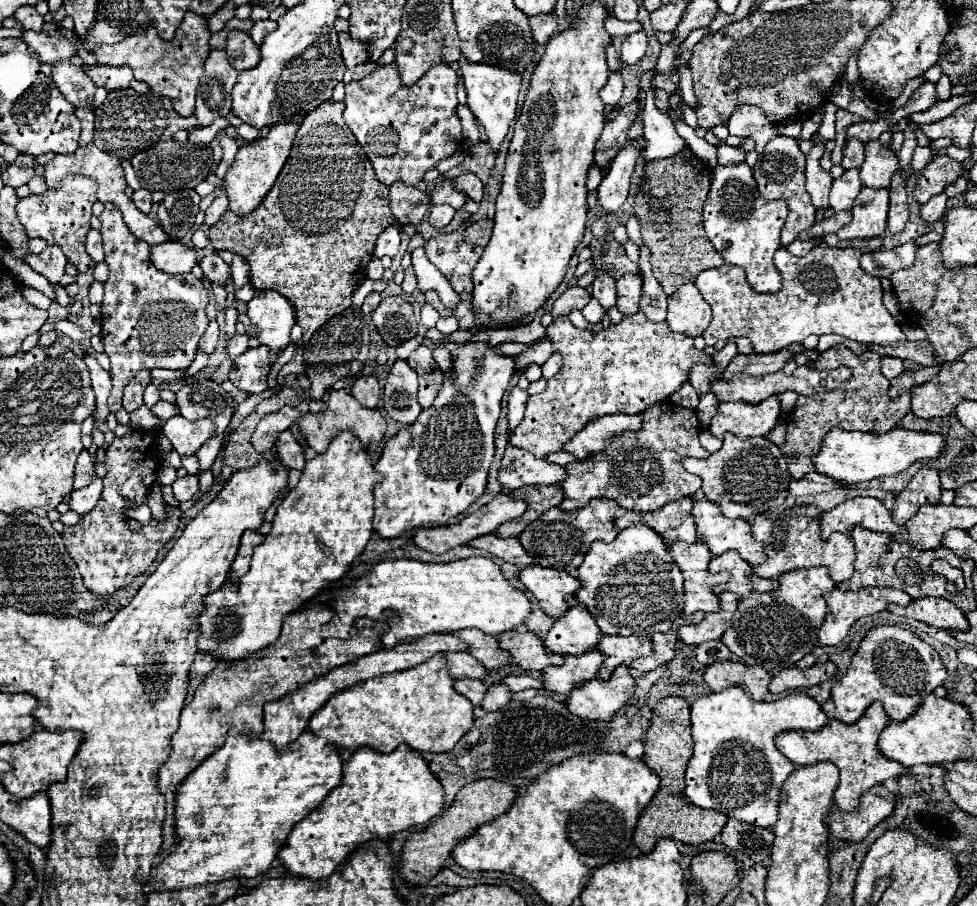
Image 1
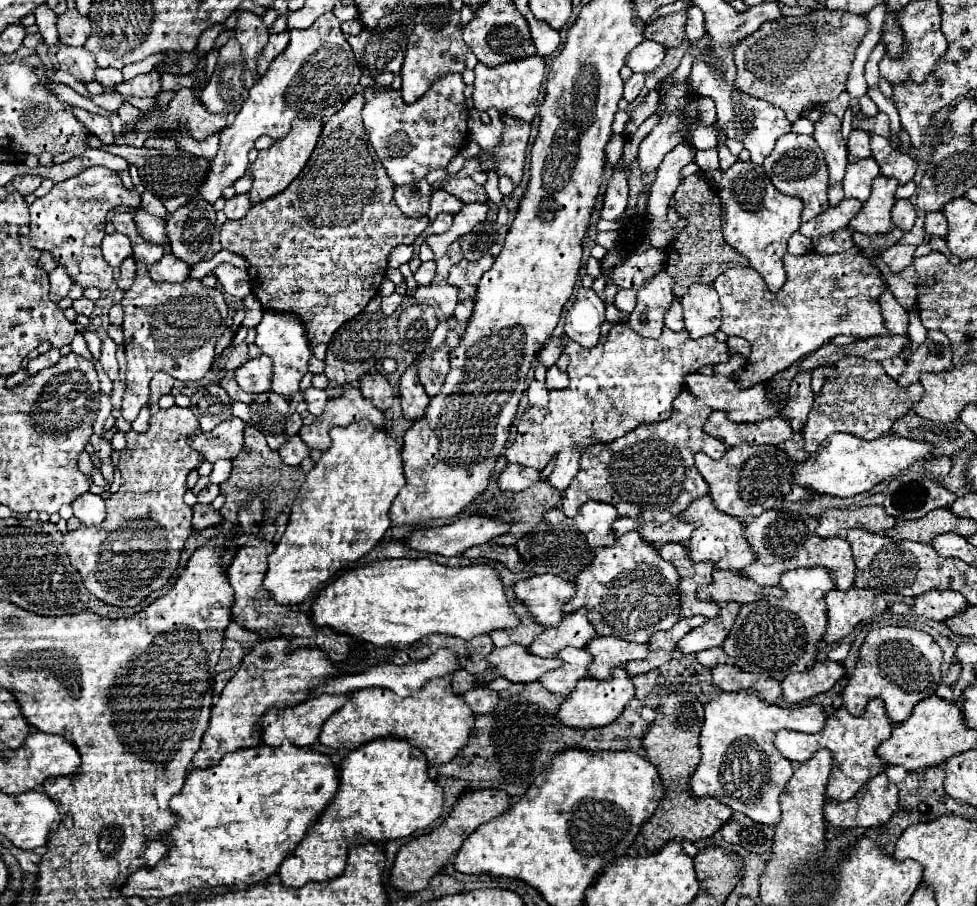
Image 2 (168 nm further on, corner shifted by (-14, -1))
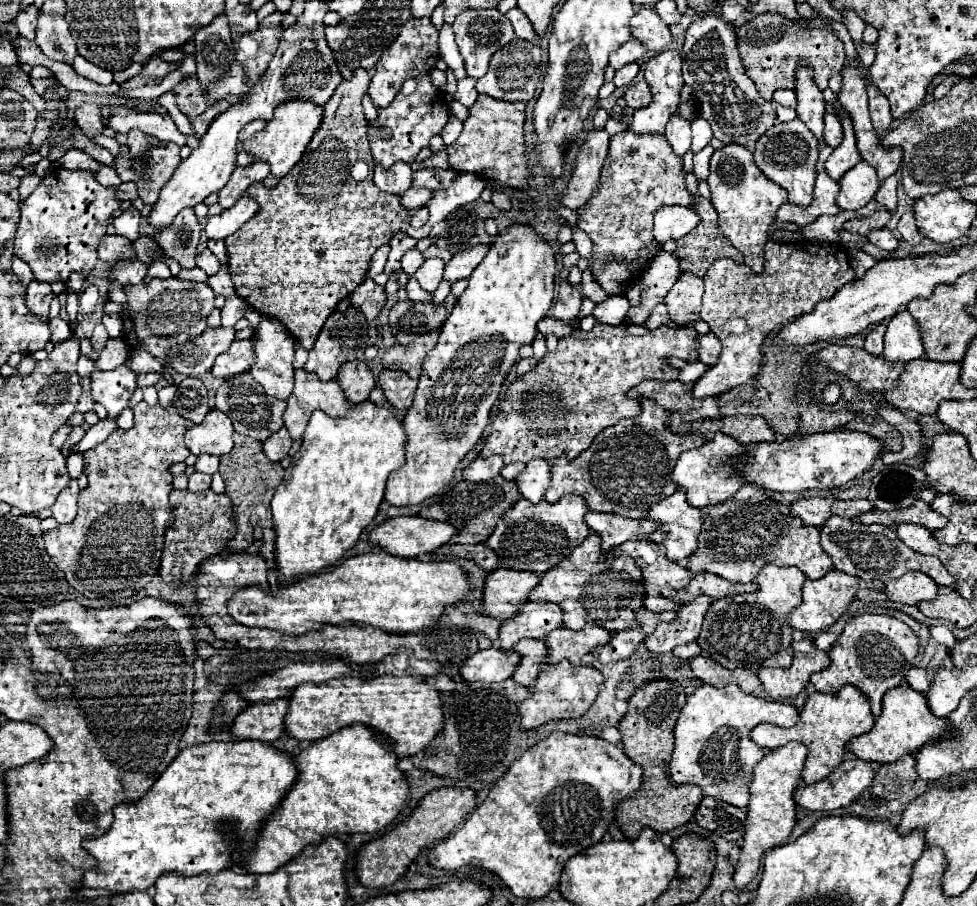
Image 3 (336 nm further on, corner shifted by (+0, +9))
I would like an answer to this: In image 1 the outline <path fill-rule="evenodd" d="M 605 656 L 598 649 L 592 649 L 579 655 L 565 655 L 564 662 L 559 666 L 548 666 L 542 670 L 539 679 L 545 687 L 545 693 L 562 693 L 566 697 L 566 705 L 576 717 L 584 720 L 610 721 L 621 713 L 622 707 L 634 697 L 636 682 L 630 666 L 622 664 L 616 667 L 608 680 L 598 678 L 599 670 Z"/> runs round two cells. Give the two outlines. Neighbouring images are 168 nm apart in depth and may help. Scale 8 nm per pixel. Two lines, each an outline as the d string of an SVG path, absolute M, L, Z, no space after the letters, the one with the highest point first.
M598 649L579 655L565 655L561 665L545 667L539 679L545 687L545 693L557 692L568 696L576 687L598 679L604 660L605 656Z
M622 664L608 680L593 679L573 689L566 697L566 705L576 717L608 722L621 713L622 707L634 697L635 689L633 671Z

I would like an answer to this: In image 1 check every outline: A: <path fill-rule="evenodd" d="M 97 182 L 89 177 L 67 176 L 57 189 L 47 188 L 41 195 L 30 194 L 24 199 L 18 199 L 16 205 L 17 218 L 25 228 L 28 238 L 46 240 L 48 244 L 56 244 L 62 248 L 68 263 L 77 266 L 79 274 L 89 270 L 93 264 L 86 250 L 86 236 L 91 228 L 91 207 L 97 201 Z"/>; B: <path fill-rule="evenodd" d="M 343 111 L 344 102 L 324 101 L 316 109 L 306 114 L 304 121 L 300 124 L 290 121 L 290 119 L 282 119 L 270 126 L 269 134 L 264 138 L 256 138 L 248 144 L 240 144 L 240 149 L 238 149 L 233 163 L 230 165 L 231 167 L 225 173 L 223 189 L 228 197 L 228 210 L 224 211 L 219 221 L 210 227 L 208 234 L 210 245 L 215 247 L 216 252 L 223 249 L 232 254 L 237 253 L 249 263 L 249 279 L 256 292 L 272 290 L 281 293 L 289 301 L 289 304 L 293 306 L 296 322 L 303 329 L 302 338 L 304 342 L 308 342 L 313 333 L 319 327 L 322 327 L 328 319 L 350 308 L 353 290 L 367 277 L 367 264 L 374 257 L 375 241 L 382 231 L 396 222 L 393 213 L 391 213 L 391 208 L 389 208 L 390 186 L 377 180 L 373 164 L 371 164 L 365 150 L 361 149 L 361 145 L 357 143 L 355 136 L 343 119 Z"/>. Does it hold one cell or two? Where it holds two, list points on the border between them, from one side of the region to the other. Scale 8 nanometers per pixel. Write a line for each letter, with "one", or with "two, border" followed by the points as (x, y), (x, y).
A: one
B: two, border (299, 124), (288, 156), (270, 191), (261, 202), (243, 216), (228, 210)

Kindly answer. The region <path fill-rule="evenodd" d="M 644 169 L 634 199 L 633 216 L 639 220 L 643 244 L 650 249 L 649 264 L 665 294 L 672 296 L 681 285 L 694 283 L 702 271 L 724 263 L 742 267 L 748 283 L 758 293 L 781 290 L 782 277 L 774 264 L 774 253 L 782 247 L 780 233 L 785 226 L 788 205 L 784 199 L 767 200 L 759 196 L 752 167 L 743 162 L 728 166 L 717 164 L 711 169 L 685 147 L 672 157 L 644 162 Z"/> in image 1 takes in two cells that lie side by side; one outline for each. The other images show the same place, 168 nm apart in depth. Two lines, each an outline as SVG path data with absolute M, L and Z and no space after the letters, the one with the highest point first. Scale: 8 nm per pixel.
M689 147L672 157L644 162L641 185L637 189L633 216L637 217L643 244L650 249L649 264L653 275L668 296L681 285L694 283L707 269L723 265L703 227L703 209L711 186L712 169Z
M747 163L728 166L717 164L712 169L710 191L703 209L703 227L713 247L723 258L723 262L742 267L745 270L748 283L758 293L774 293L781 290L782 277L781 273L777 272L777 266L774 264L774 253L782 247L780 233L785 226L787 215L788 205L784 199L767 200L759 196L752 167L749 167Z

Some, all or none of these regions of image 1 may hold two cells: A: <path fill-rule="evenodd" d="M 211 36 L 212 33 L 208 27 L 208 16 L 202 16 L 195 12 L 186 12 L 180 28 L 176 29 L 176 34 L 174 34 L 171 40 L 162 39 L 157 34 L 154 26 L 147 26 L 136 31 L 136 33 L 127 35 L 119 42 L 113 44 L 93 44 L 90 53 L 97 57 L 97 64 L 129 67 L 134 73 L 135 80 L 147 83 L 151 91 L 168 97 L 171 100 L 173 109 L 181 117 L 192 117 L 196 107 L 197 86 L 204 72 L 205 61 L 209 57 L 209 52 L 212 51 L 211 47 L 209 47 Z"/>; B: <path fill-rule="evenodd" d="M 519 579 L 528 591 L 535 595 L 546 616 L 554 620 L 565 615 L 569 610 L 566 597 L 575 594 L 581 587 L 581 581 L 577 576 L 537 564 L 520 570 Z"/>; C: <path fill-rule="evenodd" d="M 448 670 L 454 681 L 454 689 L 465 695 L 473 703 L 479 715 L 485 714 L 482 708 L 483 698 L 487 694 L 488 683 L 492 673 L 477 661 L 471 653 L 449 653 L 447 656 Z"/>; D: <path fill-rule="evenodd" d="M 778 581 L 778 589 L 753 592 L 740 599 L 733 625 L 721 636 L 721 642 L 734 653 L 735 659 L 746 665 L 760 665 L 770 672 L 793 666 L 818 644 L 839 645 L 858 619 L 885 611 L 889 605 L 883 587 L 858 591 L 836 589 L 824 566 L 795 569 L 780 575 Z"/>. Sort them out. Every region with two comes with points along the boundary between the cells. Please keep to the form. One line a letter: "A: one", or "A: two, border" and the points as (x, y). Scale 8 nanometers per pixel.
A: one
B: one
C: two, border (456, 680), (464, 677), (477, 678), (486, 682)
D: two, border (835, 589), (827, 591), (822, 596), (826, 603), (826, 613), (816, 632), (818, 643)

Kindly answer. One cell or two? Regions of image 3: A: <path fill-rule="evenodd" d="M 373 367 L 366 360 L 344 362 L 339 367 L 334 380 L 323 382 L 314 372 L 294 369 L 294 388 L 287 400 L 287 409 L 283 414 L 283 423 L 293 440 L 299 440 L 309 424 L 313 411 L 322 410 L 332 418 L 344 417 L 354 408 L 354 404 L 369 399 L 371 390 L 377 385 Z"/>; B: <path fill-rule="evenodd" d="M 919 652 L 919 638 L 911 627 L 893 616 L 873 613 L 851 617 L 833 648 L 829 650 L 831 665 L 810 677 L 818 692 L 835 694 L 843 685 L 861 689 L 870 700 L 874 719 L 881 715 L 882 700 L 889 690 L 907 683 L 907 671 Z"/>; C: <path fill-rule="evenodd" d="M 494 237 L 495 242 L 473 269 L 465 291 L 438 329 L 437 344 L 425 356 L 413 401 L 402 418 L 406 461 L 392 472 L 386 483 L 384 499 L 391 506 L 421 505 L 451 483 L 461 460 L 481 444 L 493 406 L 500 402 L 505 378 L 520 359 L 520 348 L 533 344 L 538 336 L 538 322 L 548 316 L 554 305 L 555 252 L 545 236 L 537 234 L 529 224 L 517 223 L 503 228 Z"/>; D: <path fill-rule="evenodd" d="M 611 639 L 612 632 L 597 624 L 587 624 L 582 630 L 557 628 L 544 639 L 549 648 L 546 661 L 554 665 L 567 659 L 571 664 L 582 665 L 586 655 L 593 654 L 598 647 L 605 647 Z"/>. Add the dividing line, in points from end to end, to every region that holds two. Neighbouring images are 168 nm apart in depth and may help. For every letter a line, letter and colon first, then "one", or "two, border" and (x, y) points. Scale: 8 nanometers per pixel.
A: two, border (336, 378), (346, 398), (353, 405)
B: one
C: one
D: one

